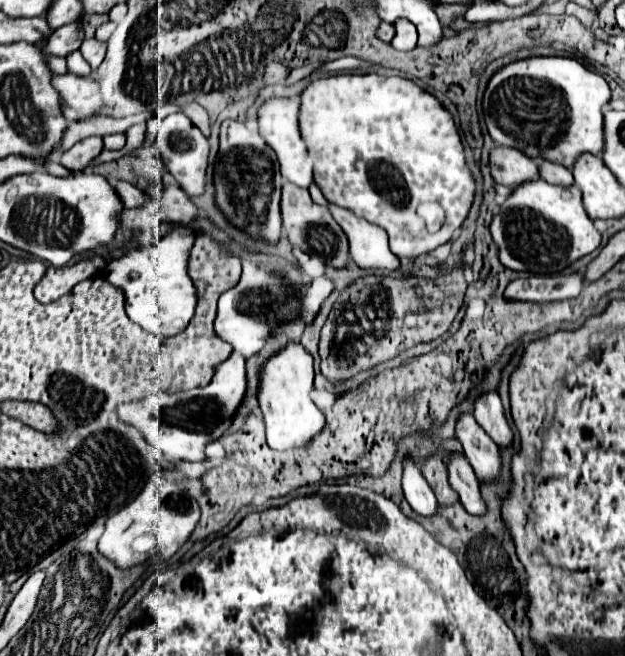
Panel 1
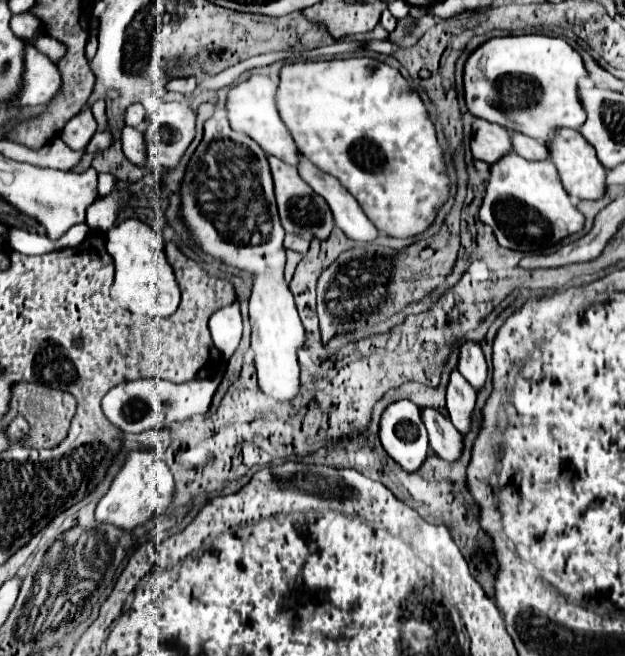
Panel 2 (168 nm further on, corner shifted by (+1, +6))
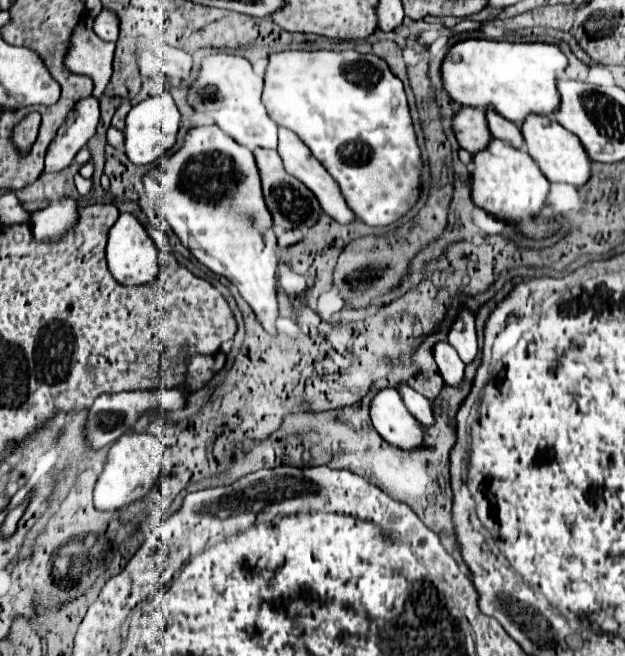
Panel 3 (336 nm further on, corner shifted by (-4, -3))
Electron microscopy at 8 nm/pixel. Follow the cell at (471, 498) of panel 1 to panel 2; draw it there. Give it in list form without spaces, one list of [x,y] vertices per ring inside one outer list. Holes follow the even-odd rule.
[[[422,407],[420,413],[428,429],[432,451],[444,457],[446,461],[458,459],[462,451],[462,435],[458,429],[454,429],[452,421],[444,417],[438,409],[432,409],[432,407]]]

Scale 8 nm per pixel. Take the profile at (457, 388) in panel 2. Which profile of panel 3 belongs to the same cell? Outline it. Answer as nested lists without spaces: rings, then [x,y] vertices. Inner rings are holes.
[[[439,342],[435,346],[435,362],[439,366],[439,372],[445,380],[445,384],[459,390],[463,386],[465,364],[461,362],[461,358],[457,356],[457,352],[451,348],[449,342]]]

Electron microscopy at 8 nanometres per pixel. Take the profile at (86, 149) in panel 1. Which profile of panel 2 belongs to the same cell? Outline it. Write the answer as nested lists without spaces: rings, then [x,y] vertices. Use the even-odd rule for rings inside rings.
[[[84,109],[64,125],[60,137],[72,151],[82,151],[88,145],[88,141],[92,139],[92,135],[96,133],[96,129],[98,129],[98,125],[92,117],[92,111]]]

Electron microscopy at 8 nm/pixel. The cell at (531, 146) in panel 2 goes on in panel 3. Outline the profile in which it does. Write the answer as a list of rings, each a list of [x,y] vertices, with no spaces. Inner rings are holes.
[[[493,110],[487,112],[487,122],[489,122],[489,128],[491,128],[493,138],[503,140],[503,142],[507,142],[507,144],[513,146],[513,148],[521,148],[521,146],[525,144],[521,130],[519,130],[513,122],[509,122],[509,120],[505,120],[503,116],[495,114]]]

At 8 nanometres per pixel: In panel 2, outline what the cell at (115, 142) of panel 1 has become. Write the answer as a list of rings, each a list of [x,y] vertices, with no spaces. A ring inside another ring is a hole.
[[[98,129],[98,131],[94,133],[94,137],[90,139],[90,145],[86,145],[86,151],[94,153],[94,151],[100,151],[100,149],[106,149],[108,145],[110,145],[110,133]]]

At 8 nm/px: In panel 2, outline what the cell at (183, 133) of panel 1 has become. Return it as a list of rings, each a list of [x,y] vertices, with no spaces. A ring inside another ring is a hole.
[[[164,103],[158,111],[148,115],[148,129],[144,131],[146,161],[150,167],[176,167],[180,155],[194,139],[194,111],[182,103]]]

